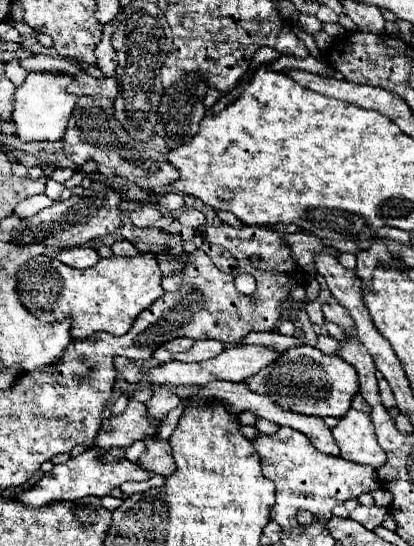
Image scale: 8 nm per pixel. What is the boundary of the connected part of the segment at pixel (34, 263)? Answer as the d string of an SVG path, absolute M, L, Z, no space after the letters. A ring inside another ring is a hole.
M154 254L102 258L102 262L86 270L40 256L28 260L18 270L16 290L20 302L30 310L30 314L36 314L38 322L52 324L70 318L72 336L84 340L94 332L108 332L116 336L128 332L136 316L164 294L160 280L162 272Z

